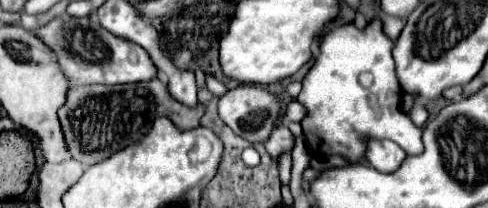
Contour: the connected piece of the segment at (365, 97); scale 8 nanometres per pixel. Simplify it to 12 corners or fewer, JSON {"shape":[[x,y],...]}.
{"shape":[[374,19],[330,29],[302,81],[318,157],[366,139],[420,155],[394,43]]}

